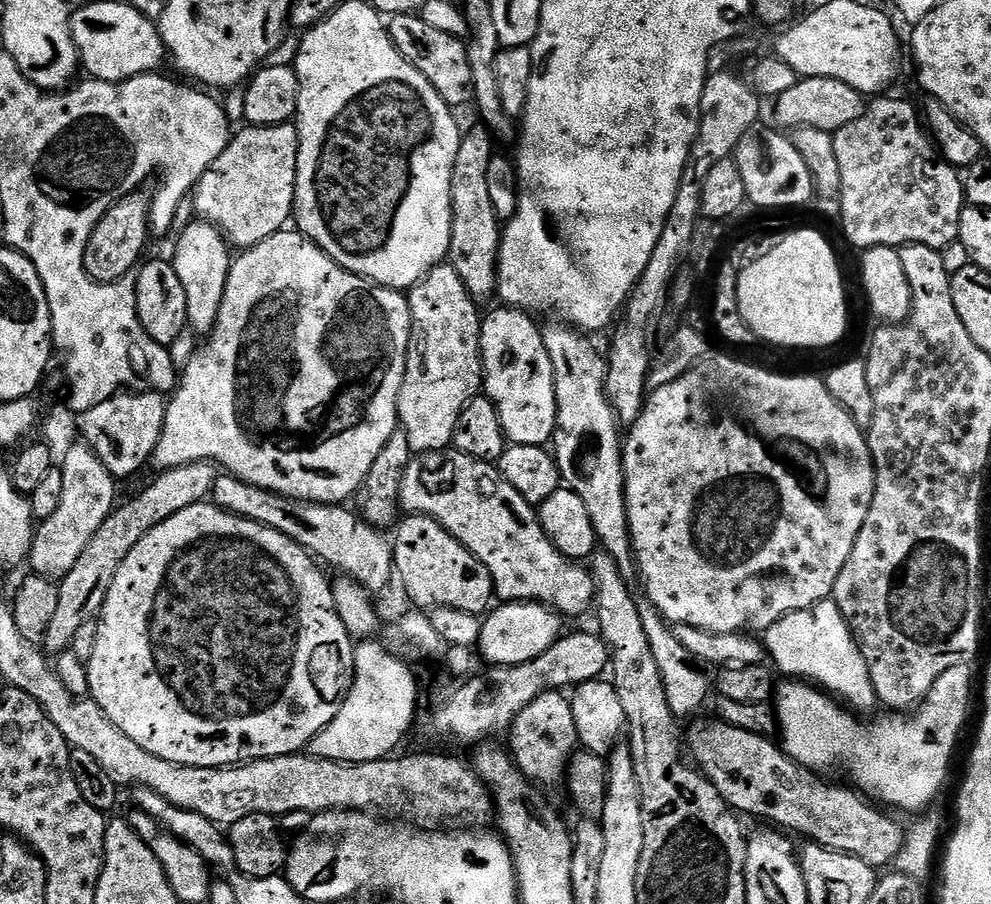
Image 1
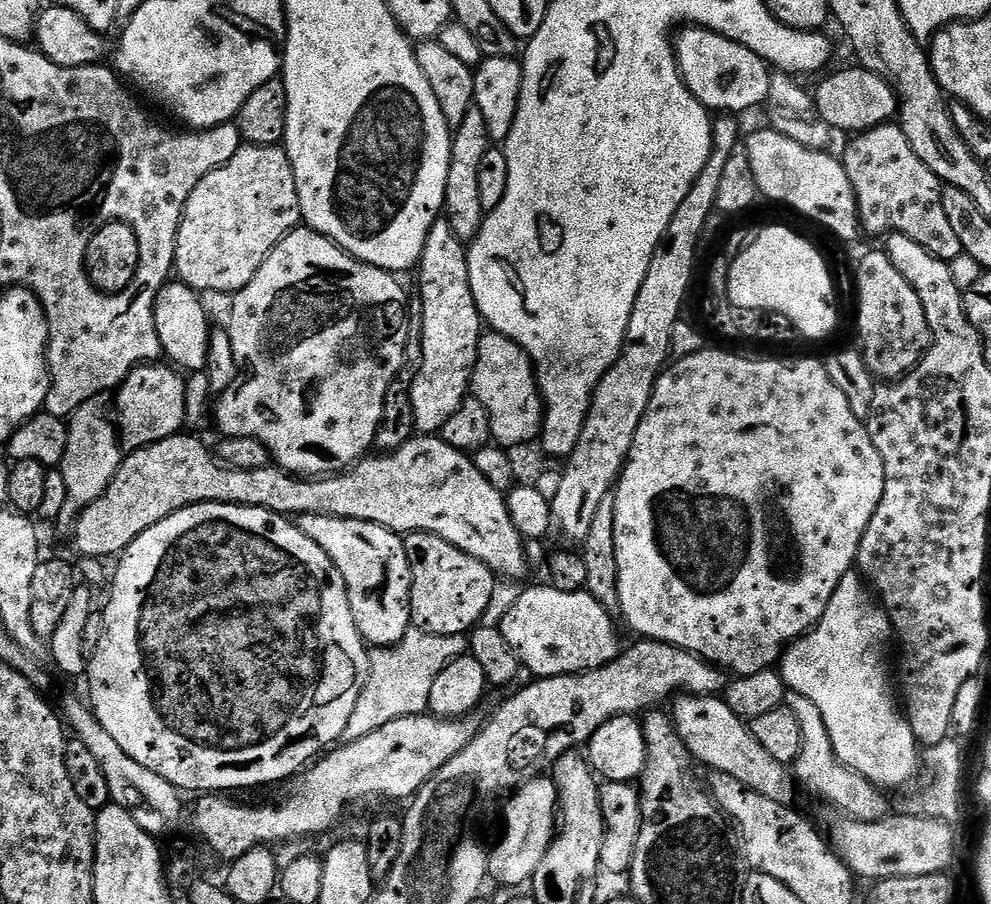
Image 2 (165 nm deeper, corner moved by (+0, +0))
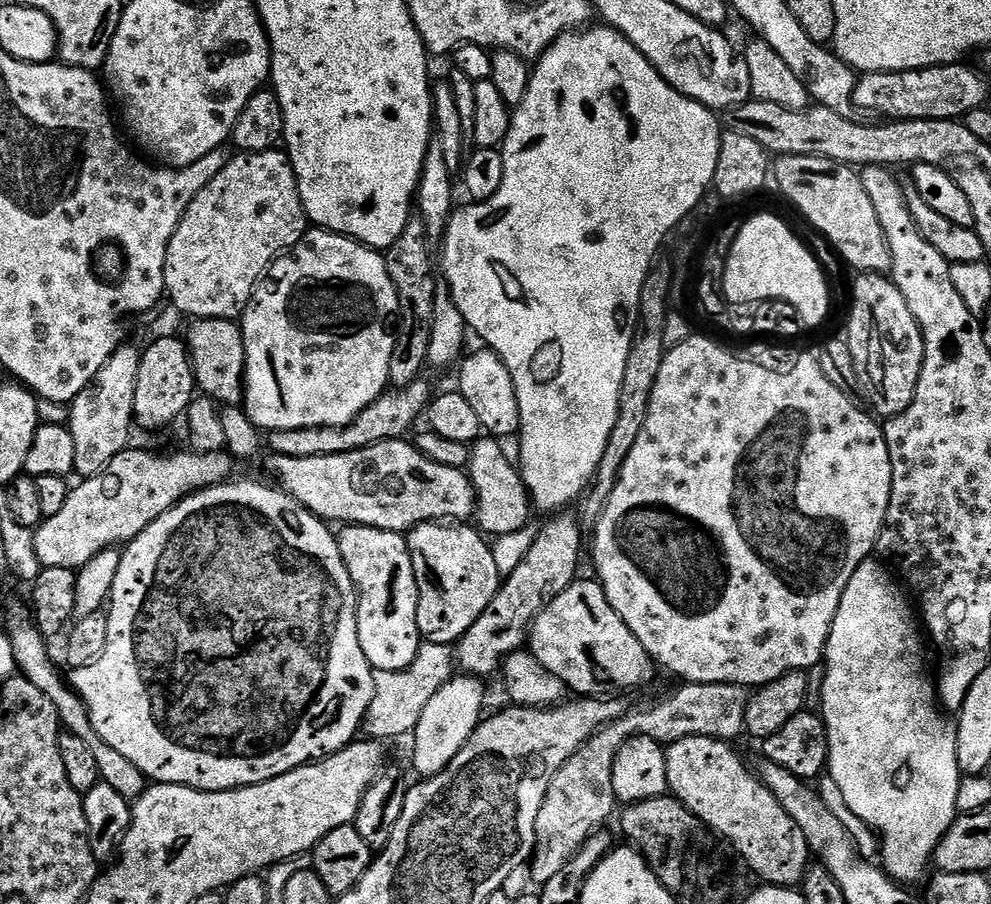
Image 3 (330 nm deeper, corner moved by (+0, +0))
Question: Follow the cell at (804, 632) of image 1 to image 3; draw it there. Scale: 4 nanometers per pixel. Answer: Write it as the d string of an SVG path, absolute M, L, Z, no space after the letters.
M869 558L860 563L858 570L854 570L854 578L850 578L850 586L846 586L846 594L842 594L842 602L838 606L838 614L828 635L828 645L824 648L822 663L825 666L825 678L824 684L821 686L818 703L824 707L822 715L824 725L828 731L828 767L826 772L827 775L832 775L832 778L830 778L831 783L836 785L838 790L842 792L846 806L862 822L872 828L872 831L882 841L882 848L884 844L884 861L882 861L884 871L893 880L904 886L913 886L912 884L918 883L927 874L928 864L930 868L932 857L935 855L935 848L940 844L941 838L945 833L952 828L952 823L957 818L959 786L962 781L960 763L958 762L957 725L938 699L938 690L933 673L932 676L928 673L928 664L924 661L924 644L926 645L926 640L922 635L917 613L914 611L905 589L894 579L893 573L876 558Z

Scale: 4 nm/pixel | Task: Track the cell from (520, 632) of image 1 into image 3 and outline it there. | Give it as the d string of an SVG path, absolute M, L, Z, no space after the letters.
M578 578L540 611L530 629L530 651L580 698L628 694L624 692L646 683L654 669L652 657L610 606L604 587L595 579Z

